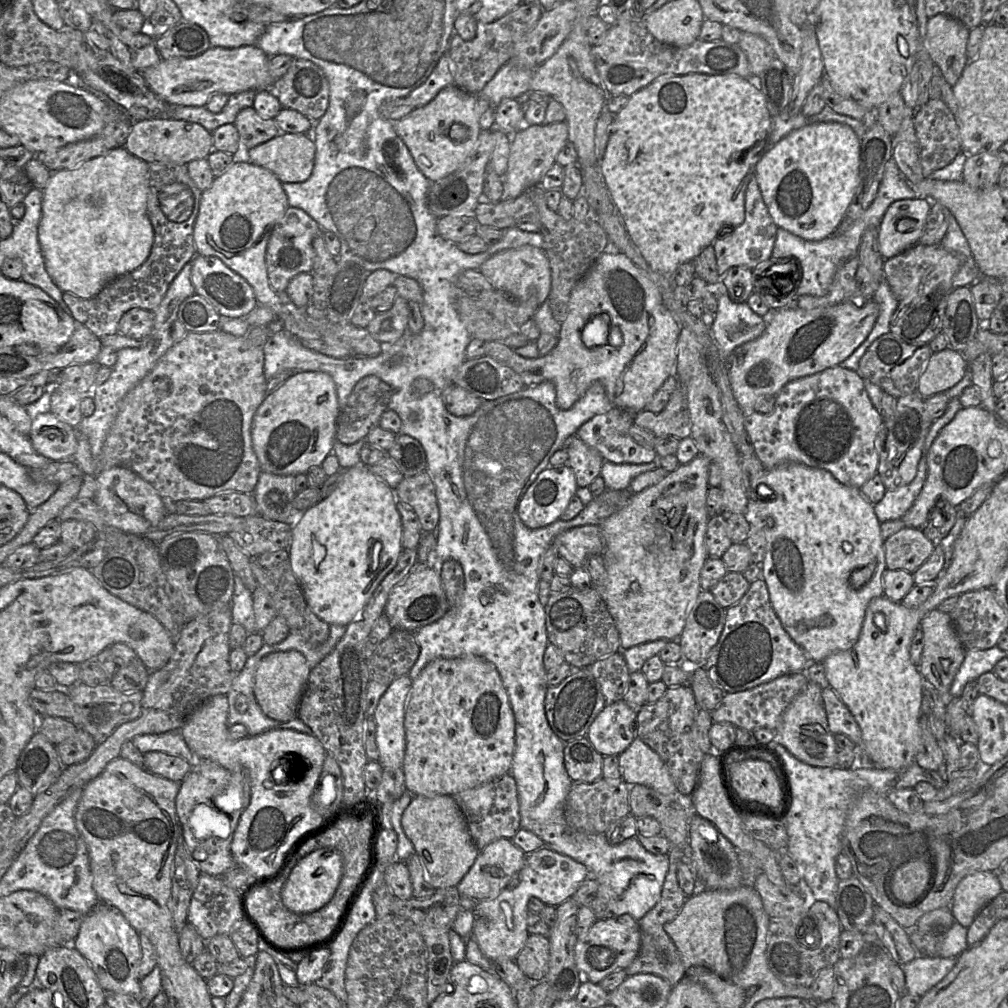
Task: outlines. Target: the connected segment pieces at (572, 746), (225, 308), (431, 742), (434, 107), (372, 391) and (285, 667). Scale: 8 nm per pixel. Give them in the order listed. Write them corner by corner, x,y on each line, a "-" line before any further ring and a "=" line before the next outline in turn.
586,736
565,743
564,765
573,782
592,783
600,779
603,758
=
196,255
192,260
191,281
197,295
206,299
221,316
245,317
258,306
251,285
217,257
=
474,655
457,659
436,658
429,662
419,676
412,681
412,687
406,702
404,718
406,749
403,762
406,790
413,795
434,797
437,795
455,795
492,781
506,773
510,773
515,750
515,718
509,696
503,685
496,666
486,659
=
450,85
427,105
415,108
404,118
393,122
416,166
430,182
438,181
462,167
474,150
481,131
477,102
476,95
=
375,375
360,379
340,409
336,422
336,440
353,444
365,438
388,409
391,387
=
298,650
277,651
265,655
257,666
254,687
254,695
263,713
283,723
295,719
310,670
305,656

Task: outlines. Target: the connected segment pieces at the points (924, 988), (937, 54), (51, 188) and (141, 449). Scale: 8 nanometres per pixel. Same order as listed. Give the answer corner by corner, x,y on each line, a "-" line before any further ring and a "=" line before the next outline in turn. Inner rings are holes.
917,956
901,966
905,975
906,993
924,996
954,967
956,958
=
944,14
928,19
926,49
943,77
954,86
968,64
967,43
970,29
=
124,147
74,169
51,173
42,190
38,240
46,271
62,292
91,299
111,281
145,263
154,244
148,215
149,181
149,164
=
218,329
213,332
187,332
182,340
176,342
159,358
153,369
123,398
119,412
102,446
102,452
95,459
95,473
114,466
125,467
146,480
162,498
173,501
182,499
204,500
221,491
252,493
261,472
257,455
253,448
251,428
254,414
267,394
267,380
264,376
263,347
255,346
245,336
234,336

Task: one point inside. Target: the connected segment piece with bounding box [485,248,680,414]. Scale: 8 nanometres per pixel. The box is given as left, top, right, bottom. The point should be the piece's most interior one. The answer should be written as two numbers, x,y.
613,287

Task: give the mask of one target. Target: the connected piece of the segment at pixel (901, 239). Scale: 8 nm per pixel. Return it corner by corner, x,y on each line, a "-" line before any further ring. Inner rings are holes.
901,199
888,207
878,228
878,249
884,259
919,243
930,209
925,199

